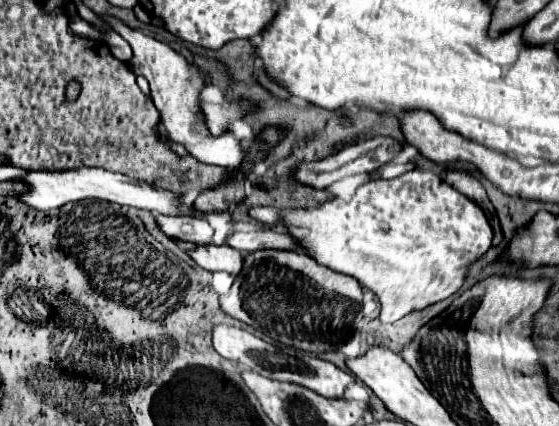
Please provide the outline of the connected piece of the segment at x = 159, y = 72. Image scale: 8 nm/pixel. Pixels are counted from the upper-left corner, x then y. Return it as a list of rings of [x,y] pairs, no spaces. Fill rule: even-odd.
[[[101,16],[101,20],[105,24],[109,24],[117,34],[121,34],[131,50],[133,50],[133,58],[127,62],[127,66],[131,66],[131,72],[135,76],[145,76],[149,86],[151,86],[151,96],[153,96],[153,104],[155,108],[161,112],[163,124],[169,130],[171,138],[185,144],[187,150],[191,152],[193,158],[207,162],[207,164],[215,164],[215,166],[223,166],[223,168],[237,168],[243,160],[243,144],[241,140],[235,140],[231,132],[225,132],[223,136],[211,136],[207,132],[207,126],[203,124],[201,112],[199,112],[199,88],[203,86],[203,78],[199,76],[197,68],[187,64],[187,60],[183,56],[179,56],[177,52],[173,52],[167,44],[129,28],[123,20],[115,18],[115,16]]]

